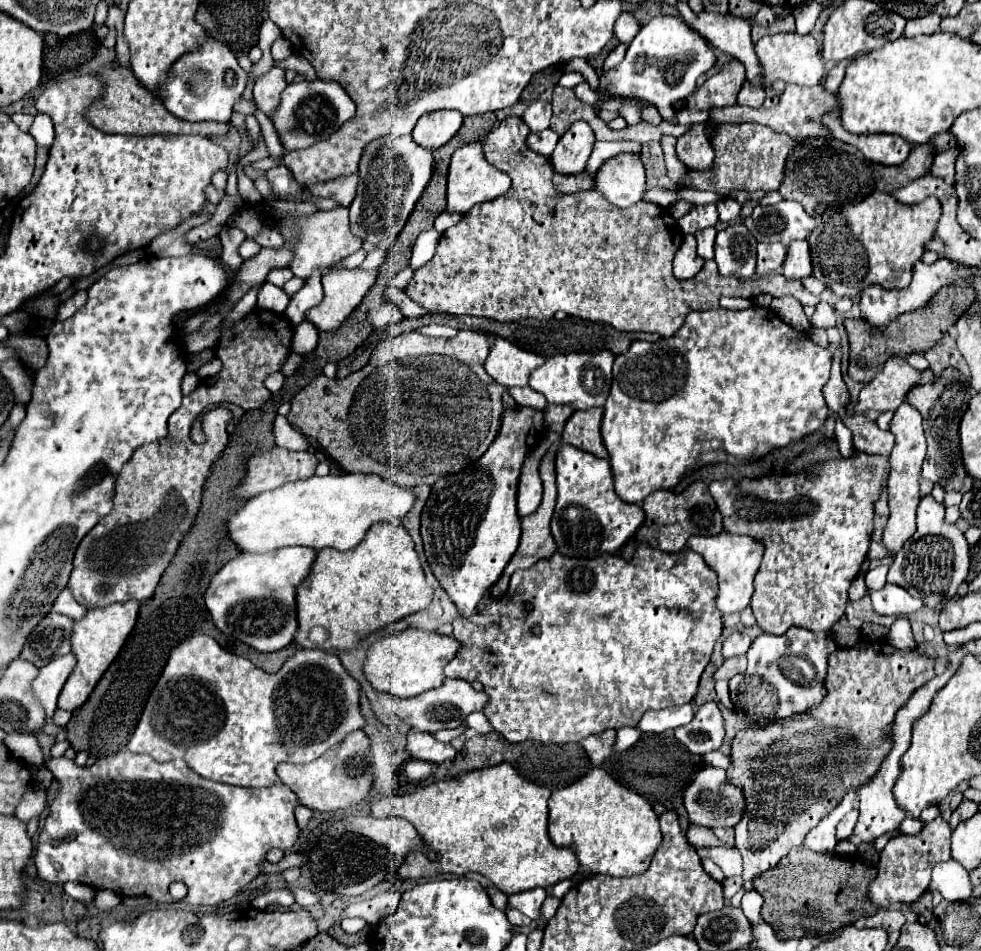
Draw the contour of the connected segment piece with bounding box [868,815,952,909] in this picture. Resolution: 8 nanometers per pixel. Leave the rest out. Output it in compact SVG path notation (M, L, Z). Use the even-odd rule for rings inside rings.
M938 815L918 835L902 835L890 839L880 853L878 875L868 887L868 901L880 909L888 909L892 903L914 903L930 885L932 867L940 861L950 859L950 833L948 823Z

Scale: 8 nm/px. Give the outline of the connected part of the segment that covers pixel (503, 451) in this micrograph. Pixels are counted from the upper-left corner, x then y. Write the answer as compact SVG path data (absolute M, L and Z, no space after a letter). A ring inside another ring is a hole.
M532 407L506 409L502 429L490 449L476 463L436 481L432 487L422 511L424 553L434 577L462 617L476 613L478 603L502 575L518 547L520 517L516 513L516 489L520 467L544 431L542 411Z

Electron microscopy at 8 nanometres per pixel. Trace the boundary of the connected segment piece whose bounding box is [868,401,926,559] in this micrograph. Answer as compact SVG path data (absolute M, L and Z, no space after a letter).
M904 401L894 413L894 419L890 423L890 431L896 437L896 445L890 453L890 475L888 475L888 481L886 481L890 517L888 517L888 523L884 527L884 533L882 533L884 545L872 541L870 549L868 549L868 559L894 557L902 549L904 541L908 537L912 537L914 531L916 531L916 521L914 519L916 519L916 507L920 503L920 483L918 483L918 479L920 479L924 457L926 457L926 437L924 437L924 431L922 431L920 413Z

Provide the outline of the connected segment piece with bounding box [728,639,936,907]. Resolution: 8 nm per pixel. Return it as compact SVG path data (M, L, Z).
M860 639L860 641L856 643L856 647L852 647L852 649L838 649L838 651L834 651L834 653L830 655L830 659L828 659L828 681L826 681L828 695L826 695L826 699L824 699L818 707L814 707L814 709L810 709L810 711L806 711L806 713L798 713L798 721L796 721L794 717L790 717L790 719L786 719L786 721L782 721L782 723L778 723L778 725L768 725L768 727L762 727L762 729L758 729L758 727L748 727L748 729L740 731L740 733L734 737L734 741L732 741L732 765L730 765L730 769L728 769L728 781L734 783L734 785L738 785L738 787L742 787L742 791L744 791L744 795L746 795L746 813L742 815L740 823L734 827L734 829L736 829L736 849L738 849L740 855L742 855L742 867L744 867L744 871L742 871L742 889L732 897L732 907L740 907L742 895L744 895L746 891L754 891L754 889L756 889L752 881L754 881L758 875L762 875L764 871L776 867L776 865L788 855L790 849L796 849L796 847L802 845L802 841L804 841L804 837L808 835L808 831L810 831L812 827L818 825L818 821L820 821L820 819L842 799L842 795L844 795L846 791L850 791L852 787L862 787L864 783L868 783L868 779L878 771L880 763L882 763L884 757L888 755L888 749L892 747L892 743L890 743L890 729L892 729L892 721L894 721L894 717L896 717L896 711L910 699L910 695L912 695L918 687L922 687L924 683L928 683L934 675L936 675L936 671L934 671L934 661L928 659L928 657L924 657L918 649L908 651L908 653L902 653L902 651L892 649L892 647L886 647L884 643L882 643L882 645L874 645L874 643L870 643L868 639Z

